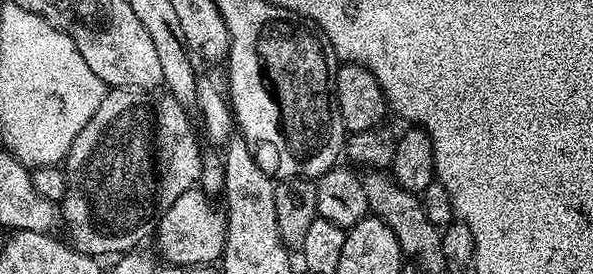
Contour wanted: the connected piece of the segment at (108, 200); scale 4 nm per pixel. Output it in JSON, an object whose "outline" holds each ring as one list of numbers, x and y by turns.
{"outline":[[116,87,104,94,101,105,97,105,97,113,93,113,85,129,77,133,65,160,67,191,61,200,61,219,71,226,69,242,75,250,92,257,115,257,138,248,146,235,156,234,159,218,169,205,198,184,205,151,199,148,199,139,187,111,184,104,168,93]]}

